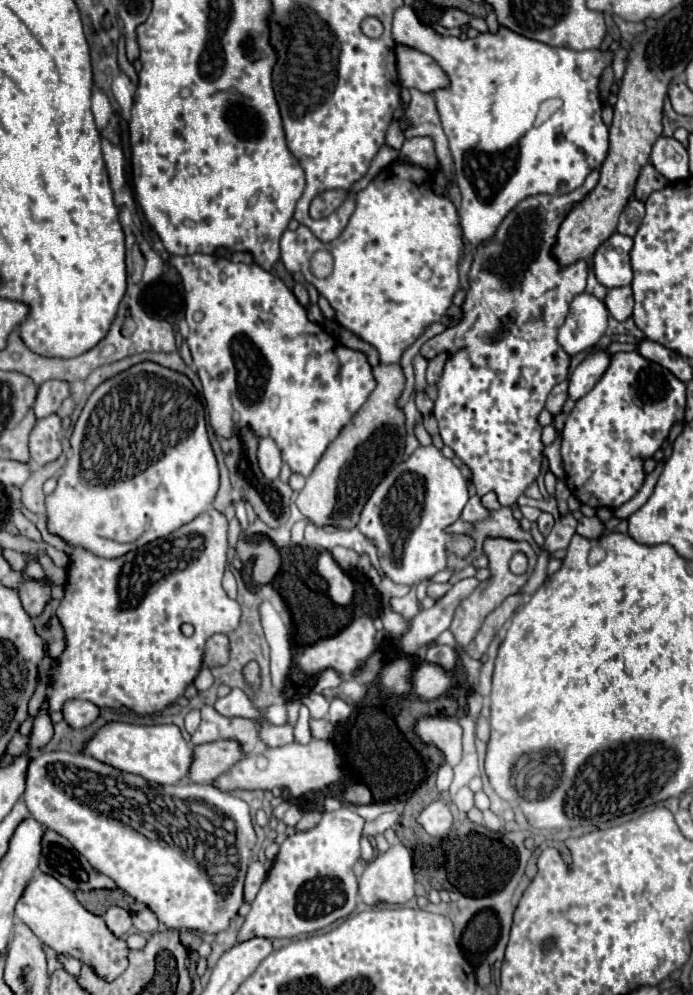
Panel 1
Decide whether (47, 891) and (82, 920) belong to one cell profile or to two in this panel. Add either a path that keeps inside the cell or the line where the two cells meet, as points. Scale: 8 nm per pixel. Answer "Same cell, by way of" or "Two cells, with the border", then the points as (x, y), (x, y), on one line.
Same cell, by way of (67, 903)

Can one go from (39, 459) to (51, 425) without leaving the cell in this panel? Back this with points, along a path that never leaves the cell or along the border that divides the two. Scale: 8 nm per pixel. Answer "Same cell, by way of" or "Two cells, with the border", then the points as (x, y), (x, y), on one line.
Same cell, by way of (45, 437)

